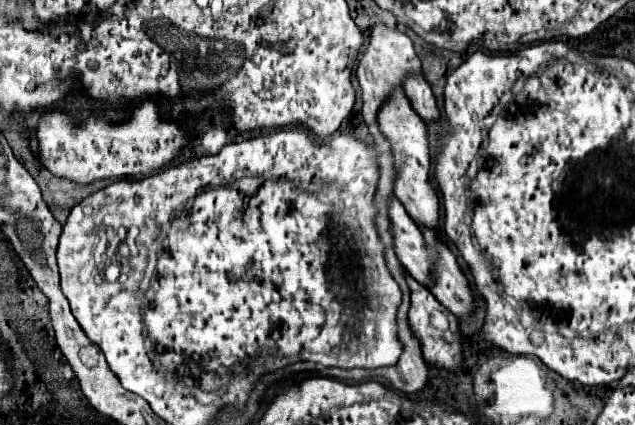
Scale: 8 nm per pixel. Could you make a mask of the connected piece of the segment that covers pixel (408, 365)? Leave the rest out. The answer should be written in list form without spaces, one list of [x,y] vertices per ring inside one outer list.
[[[390,257],[386,259],[386,265],[394,277],[394,281],[400,285],[400,291],[402,291],[402,303],[398,307],[398,313],[396,313],[396,325],[398,325],[398,341],[402,343],[402,355],[398,359],[396,365],[390,365],[390,367],[380,367],[380,369],[352,369],[352,371],[344,371],[342,379],[370,379],[370,377],[384,377],[388,379],[396,389],[404,391],[404,393],[416,393],[420,389],[424,389],[426,381],[428,381],[428,369],[426,369],[426,363],[422,359],[422,351],[420,351],[420,343],[412,337],[412,331],[410,331],[410,325],[406,321],[406,313],[408,313],[408,307],[410,307],[410,291],[408,291],[408,285],[406,281],[402,279],[402,265],[398,261],[398,257]]]

